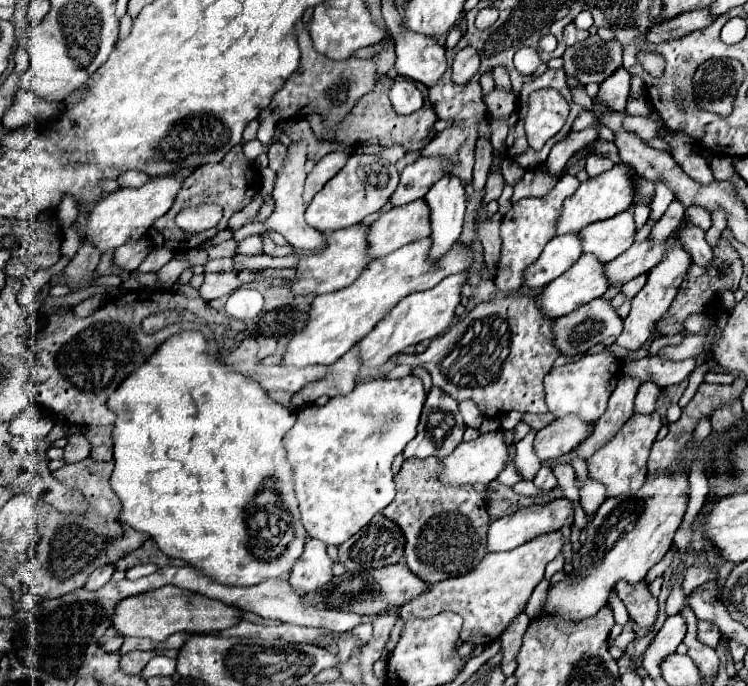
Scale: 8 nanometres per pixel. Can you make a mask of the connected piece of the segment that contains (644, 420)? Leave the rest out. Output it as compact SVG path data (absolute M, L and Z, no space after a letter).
M656 412L648 416L632 416L618 430L618 434L612 436L612 440L608 440L600 450L596 450L590 458L586 458L588 476L606 486L606 498L616 498L624 492L636 492L644 484L648 454L660 426L662 426L662 420Z

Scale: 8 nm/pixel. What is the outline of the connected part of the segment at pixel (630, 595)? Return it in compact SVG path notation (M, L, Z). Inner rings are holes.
M618 582L616 586L618 598L624 602L630 618L644 630L650 630L658 616L658 600L650 594L646 582L638 582L638 586L630 586L626 582Z

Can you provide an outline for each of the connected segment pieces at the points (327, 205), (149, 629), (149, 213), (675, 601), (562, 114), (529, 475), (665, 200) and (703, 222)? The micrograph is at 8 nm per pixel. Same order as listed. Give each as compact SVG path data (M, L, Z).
M352 154L346 166L326 182L326 186L314 196L314 200L306 208L306 222L320 230L332 232L340 228L348 228L358 224L364 216L378 212L400 182L400 174L388 160L372 154Z
M162 586L136 596L128 596L116 604L112 618L112 626L120 636L142 636L156 642L166 640L170 634L176 632L190 632L190 634L214 632L214 630L230 628L238 622L240 622L238 608L218 600L210 600L206 596L196 596L176 586Z
M166 176L166 178L154 178L154 180L146 182L142 188L122 188L118 192L108 194L90 212L88 222L84 226L84 238L90 240L90 244L96 246L102 254L108 250L114 250L130 240L142 238L148 232L148 228L170 210L180 188L182 188L180 178Z
M680 576L678 584L674 586L674 590L670 592L668 602L666 602L666 612L668 612L668 616L672 616L672 614L680 612L680 608L682 608L682 604L684 604L684 600L686 600L686 596L682 594L682 576Z
M540 89L530 94L524 130L528 144L540 150L548 138L552 138L568 118L568 102L555 89Z
M530 430L518 444L516 444L516 468L520 470L520 474L526 480L532 480L536 476L536 472L540 470L542 462L538 460L538 456L532 450L532 440L536 436L536 430Z
M656 182L656 196L654 196L652 204L650 204L650 220L658 222L672 200L674 200L672 190L668 186L664 186L664 182Z
M690 206L690 208L686 208L686 216L688 216L688 220L690 220L694 226L702 228L704 232L712 226L710 214L706 214L706 210L698 210L698 206Z

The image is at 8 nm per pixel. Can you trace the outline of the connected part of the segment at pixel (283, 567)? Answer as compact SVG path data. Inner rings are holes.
M180 332L166 340L152 356L150 360L144 362L122 386L110 396L110 408L118 414L116 424L114 424L114 462L116 468L112 472L110 484L112 490L118 494L122 502L122 512L120 520L132 526L134 530L140 530L148 534L158 548L170 556L170 558L180 558L190 562L196 570L202 570L204 576L226 584L226 586L252 586L260 584L268 578L280 578L282 574L290 574L294 562L300 558L304 550L304 526L300 522L300 512L298 512L298 500L294 494L294 484L292 484L292 474L290 474L290 464L286 462L286 450L282 446L284 434L294 426L294 412L290 408L284 408L282 404L274 402L268 398L268 394L258 386L258 382L250 382L250 378L242 378L242 374L234 374L228 366L222 366L218 358L212 358L206 354L208 344L206 338L200 332ZM276 476L276 484L268 484L272 490L272 500L268 504L254 504L256 496L260 496L266 490L266 480Z

